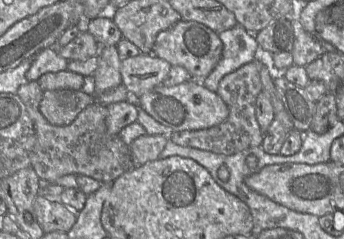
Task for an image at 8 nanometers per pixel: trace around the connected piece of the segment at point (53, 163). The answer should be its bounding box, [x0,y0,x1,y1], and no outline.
[16,81,134,184]

